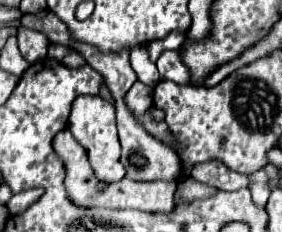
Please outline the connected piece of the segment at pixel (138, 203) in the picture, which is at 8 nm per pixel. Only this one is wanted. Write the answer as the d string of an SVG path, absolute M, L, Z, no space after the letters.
M62 129L54 141L54 151L56 155L62 159L64 169L66 169L66 179L64 179L64 187L66 193L70 197L70 201L74 201L78 207L112 207L112 209L142 209L142 211L150 211L150 213L170 213L174 211L174 203L172 203L172 195L176 191L174 185L170 183L162 183L162 181L154 181L154 183L138 183L132 179L122 179L114 185L106 185L100 183L94 173L92 167L88 163L88 159L84 157L84 149L78 145L78 141L72 137L72 133L68 129Z

